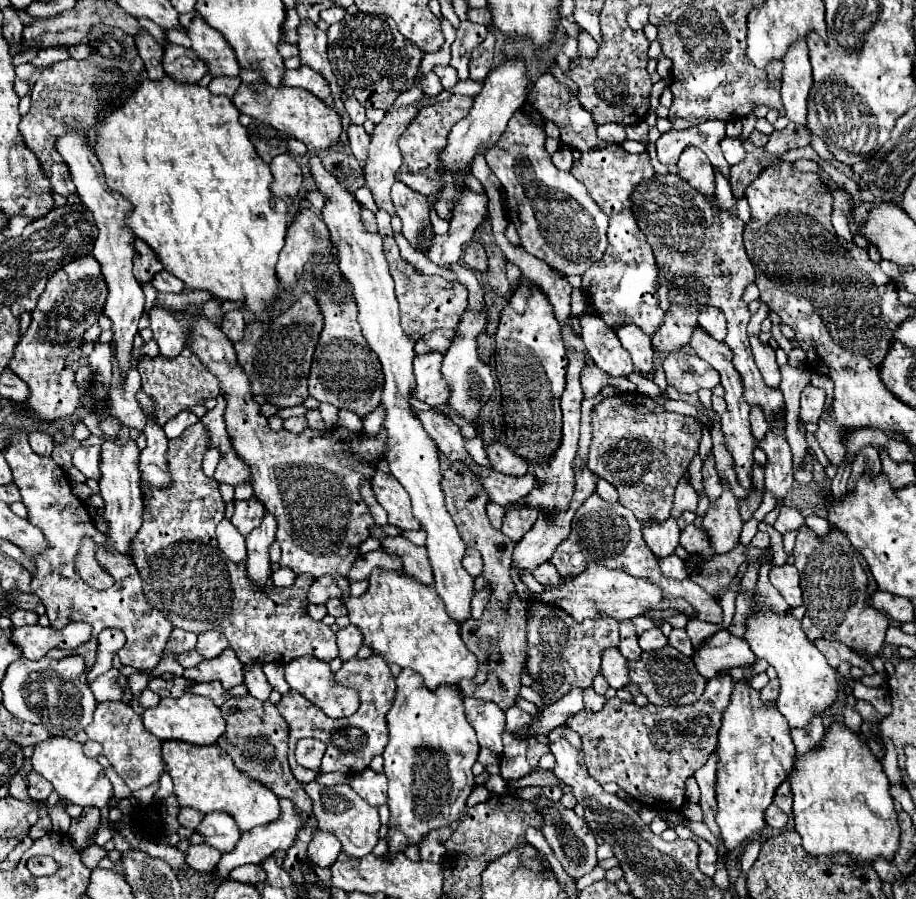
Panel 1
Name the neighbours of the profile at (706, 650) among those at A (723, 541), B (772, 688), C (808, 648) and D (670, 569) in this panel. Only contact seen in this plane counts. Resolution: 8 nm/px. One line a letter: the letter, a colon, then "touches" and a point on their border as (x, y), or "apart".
A: apart
B: apart
C: touches (750, 648)
D: apart

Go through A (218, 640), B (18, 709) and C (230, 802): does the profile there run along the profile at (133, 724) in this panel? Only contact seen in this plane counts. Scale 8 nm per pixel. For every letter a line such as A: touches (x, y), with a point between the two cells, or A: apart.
A: apart
B: touches (92, 717)
C: touches (161, 756)

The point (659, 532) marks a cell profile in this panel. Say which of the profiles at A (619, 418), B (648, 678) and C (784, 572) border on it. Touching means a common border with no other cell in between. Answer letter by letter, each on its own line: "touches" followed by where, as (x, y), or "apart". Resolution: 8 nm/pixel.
A: touches (655, 521)
B: apart
C: apart

